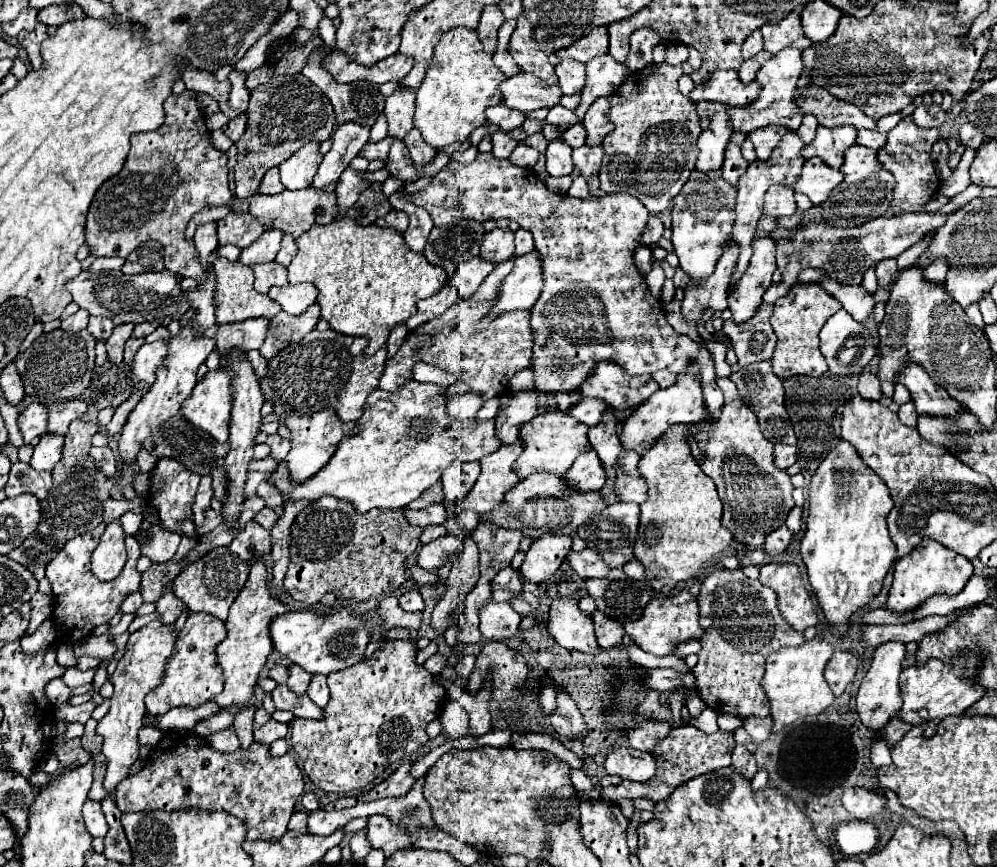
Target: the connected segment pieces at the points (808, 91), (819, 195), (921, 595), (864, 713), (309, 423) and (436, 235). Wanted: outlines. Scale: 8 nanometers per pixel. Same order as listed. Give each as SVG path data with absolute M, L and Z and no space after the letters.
M807 86L803 92L795 92L795 102L803 114L815 114L821 126L833 128L851 124L857 130L877 128L877 122L857 110L851 102L843 102L819 86Z
M809 158L805 160L801 176L793 184L793 190L809 196L813 204L821 204L841 180L843 174L839 170L829 168L821 158Z
M925 540L915 548L909 556L901 558L895 562L895 572L893 572L893 584L887 594L887 604L885 608L895 612L895 614L905 614L905 612L915 612L917 606L921 606L927 598L931 596L955 596L959 594L965 584L969 582L973 574L973 566L965 556L955 554L953 550L945 548L939 542Z
M885 642L885 644L877 646L873 660L871 660L871 668L867 670L867 674L859 686L857 712L859 712L861 722L873 732L881 732L883 726L901 708L901 692L899 692L897 680L899 680L903 658L905 658L905 644L901 644L901 642Z
M325 408L325 410L315 412L311 416L293 416L291 414L283 422L291 430L291 452L287 454L287 464L289 464L289 476L297 484L305 482L315 472L319 472L333 456L339 440L355 430L353 422L349 422L349 424L341 422L331 408Z
M461 220L453 226L433 228L423 254L431 264L441 266L447 276L453 276L457 264L479 254L483 234L483 226L473 220Z

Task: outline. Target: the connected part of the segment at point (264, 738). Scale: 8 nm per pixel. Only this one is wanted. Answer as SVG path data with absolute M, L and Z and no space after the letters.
M271 718L267 724L263 724L261 728L253 730L253 734L255 734L255 742L271 746L275 740L285 738L287 730L289 730L289 724L281 724L281 722L277 722L277 720Z

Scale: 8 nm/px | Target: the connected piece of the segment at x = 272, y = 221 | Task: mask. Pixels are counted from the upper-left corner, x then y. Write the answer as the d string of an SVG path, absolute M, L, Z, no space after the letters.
M309 188L309 190L283 190L279 194L273 196L263 196L263 194L253 194L249 198L249 214L257 217L267 229L280 229L287 234L291 234L293 238L299 238L303 232L307 232L311 226L315 224L329 224L333 222L333 214L337 210L337 202L335 202L335 194L317 190L317 188Z

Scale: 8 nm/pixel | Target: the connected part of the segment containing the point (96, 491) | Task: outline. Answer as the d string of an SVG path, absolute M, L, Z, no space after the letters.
M73 420L65 436L63 458L53 468L53 488L49 496L41 500L41 522L37 526L37 532L45 536L55 536L59 544L65 544L77 534L85 534L91 528L95 528L99 522L103 522L101 504L103 500L109 498L113 482L107 476L103 476L89 458L91 438L95 432L99 432L97 424Z

